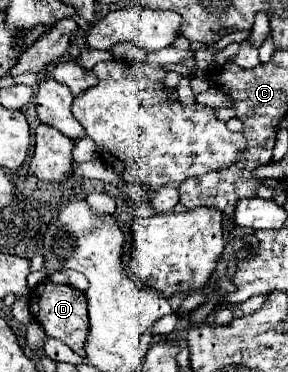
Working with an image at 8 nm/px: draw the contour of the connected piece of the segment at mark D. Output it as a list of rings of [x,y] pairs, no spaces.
[[[43,280],[35,290],[37,292],[31,292],[31,296],[29,296],[29,306],[31,306],[33,318],[43,326],[47,336],[63,340],[73,352],[77,352],[81,356],[81,352],[85,352],[83,348],[85,348],[85,340],[89,336],[89,314],[87,314],[85,296],[77,288],[61,286],[51,280]]]

